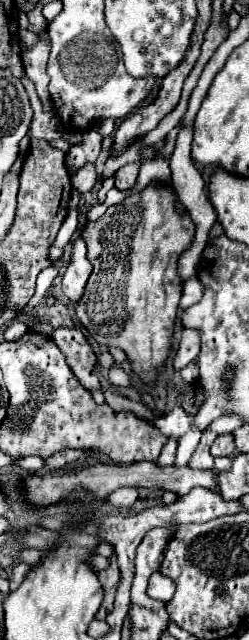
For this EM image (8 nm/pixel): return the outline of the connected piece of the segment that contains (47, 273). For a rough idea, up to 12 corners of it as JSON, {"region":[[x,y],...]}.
{"region":[[47,268],[36,280],[34,297],[19,313],[27,314],[40,302],[56,278],[55,268]]}

